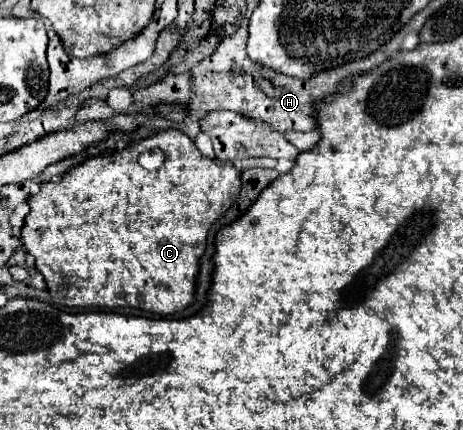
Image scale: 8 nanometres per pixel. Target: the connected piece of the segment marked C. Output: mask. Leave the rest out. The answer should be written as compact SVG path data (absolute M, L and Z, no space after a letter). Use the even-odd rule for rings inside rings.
M164 130L164 132L158 132L154 136L148 136L148 138L140 140L138 144L126 146L122 150L114 150L114 152L106 152L106 154L88 158L80 166L74 166L70 172L66 172L66 176L60 182L44 182L44 184L40 184L38 194L32 194L28 198L30 212L24 218L22 244L24 244L26 252L30 256L34 256L34 264L42 272L42 276L44 276L44 280L48 284L48 292L50 292L52 300L58 302L58 304L66 304L66 306L100 306L100 308L130 306L130 308L138 308L138 310L152 312L152 314L174 314L174 312L184 310L192 302L194 284L196 284L196 272L198 272L198 258L202 256L202 252L206 248L208 230L236 202L236 198L240 194L240 186L242 186L240 172L230 162L220 162L216 158L204 156L194 146L194 142L180 130ZM150 150L162 150L164 152L164 162L162 162L162 166L156 172L144 170L138 164L138 156L144 154L144 152L150 152ZM68 284L74 284L80 290L72 298L64 296L64 290L68 288Z

